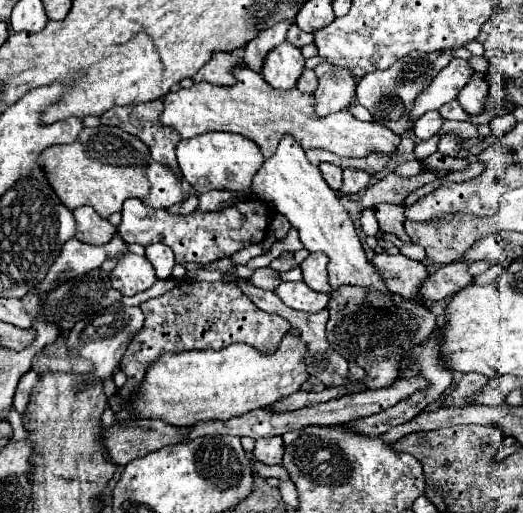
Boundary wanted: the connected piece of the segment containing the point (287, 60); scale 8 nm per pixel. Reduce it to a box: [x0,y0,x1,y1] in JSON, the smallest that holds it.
[263,43,305,91]

